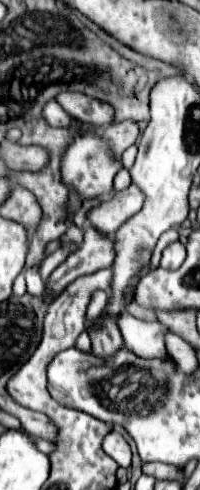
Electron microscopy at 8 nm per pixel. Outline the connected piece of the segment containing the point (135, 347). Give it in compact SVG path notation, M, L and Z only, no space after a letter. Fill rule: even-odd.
M129 312L119 314L117 320L127 350L143 356L143 358L167 358L163 332L165 326L159 322L143 322L131 316Z

